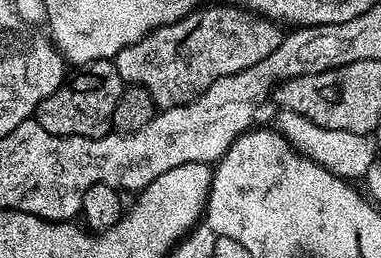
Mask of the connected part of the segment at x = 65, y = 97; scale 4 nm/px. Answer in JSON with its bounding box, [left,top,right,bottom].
[34,60,126,138]

